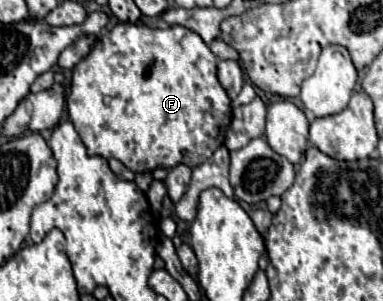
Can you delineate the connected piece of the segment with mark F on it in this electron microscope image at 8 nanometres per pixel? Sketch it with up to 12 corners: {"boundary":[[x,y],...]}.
{"boundary":[[116,24],[72,70],[90,156],[194,168],[232,118],[184,26]]}

